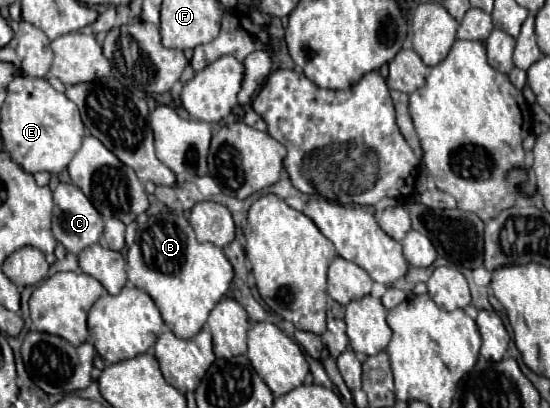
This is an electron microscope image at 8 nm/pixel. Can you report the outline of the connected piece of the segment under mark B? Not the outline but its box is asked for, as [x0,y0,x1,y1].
[127,211,233,339]

